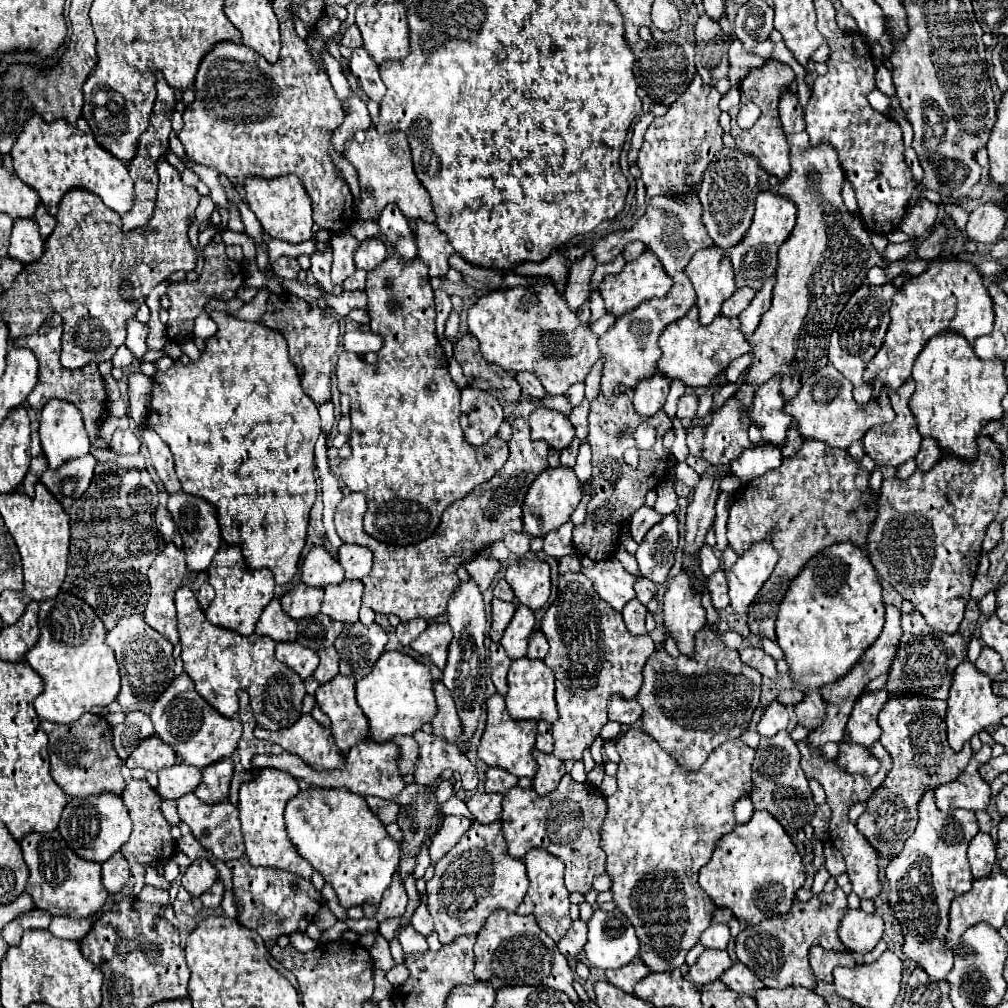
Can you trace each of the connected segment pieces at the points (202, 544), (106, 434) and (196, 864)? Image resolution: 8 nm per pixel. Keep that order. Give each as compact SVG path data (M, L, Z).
M175 493L169 497L169 505L167 509L173 515L173 521L177 523L181 537L183 537L183 549L185 549L185 561L187 561L187 569L193 573L201 573L207 571L213 555L219 551L221 547L221 533L217 527L217 515L215 509L205 503L205 499L187 495L187 493Z
M109 417L109 419L107 419L107 423L103 423L103 427L101 427L101 435L99 435L99 441L97 441L97 445L99 445L99 447L103 447L103 445L109 445L109 441L111 441L111 435L113 435L117 429L127 429L127 419L125 419L125 417L123 417L123 419Z
M195 859L183 875L183 887L193 899L199 899L217 881L217 869L207 859Z

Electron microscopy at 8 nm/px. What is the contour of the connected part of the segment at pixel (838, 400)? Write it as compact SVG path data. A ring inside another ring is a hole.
M827 365L813 377L809 377L801 391L789 403L785 403L783 409L797 421L801 437L823 441L829 447L847 449L853 441L861 441L865 431L883 423L891 423L895 419L895 411L891 409L885 391L879 399L871 399L867 405L857 405L851 391L851 383L833 365Z

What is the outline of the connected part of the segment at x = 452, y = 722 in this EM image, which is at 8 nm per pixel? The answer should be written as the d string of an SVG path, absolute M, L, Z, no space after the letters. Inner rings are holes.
M433 681L433 693L437 699L437 715L433 717L433 733L443 739L455 739L461 733L461 721L455 711L455 703L449 695L449 689L441 681Z

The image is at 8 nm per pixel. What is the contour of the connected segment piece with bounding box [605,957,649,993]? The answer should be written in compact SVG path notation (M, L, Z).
M633 959L633 963L617 969L617 971L605 971L605 977L611 985L623 989L625 993L633 993L635 983L639 983L639 979L643 979L649 973L649 969L645 967L645 963L639 959Z

